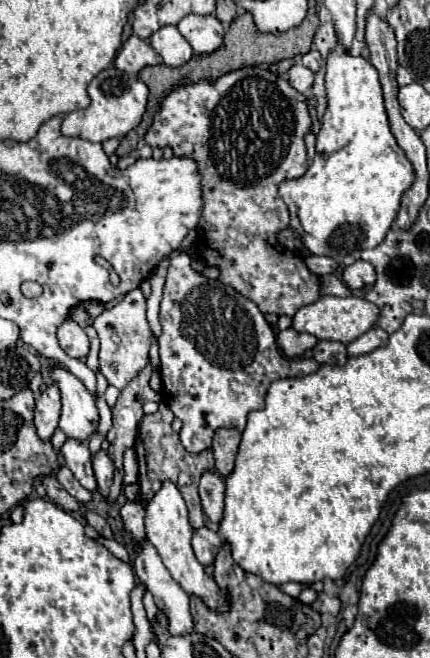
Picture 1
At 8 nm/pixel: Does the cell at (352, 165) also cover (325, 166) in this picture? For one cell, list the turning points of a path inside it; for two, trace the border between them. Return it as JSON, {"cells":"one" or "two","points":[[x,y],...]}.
{"cells":"one","points":[[340,156]]}

